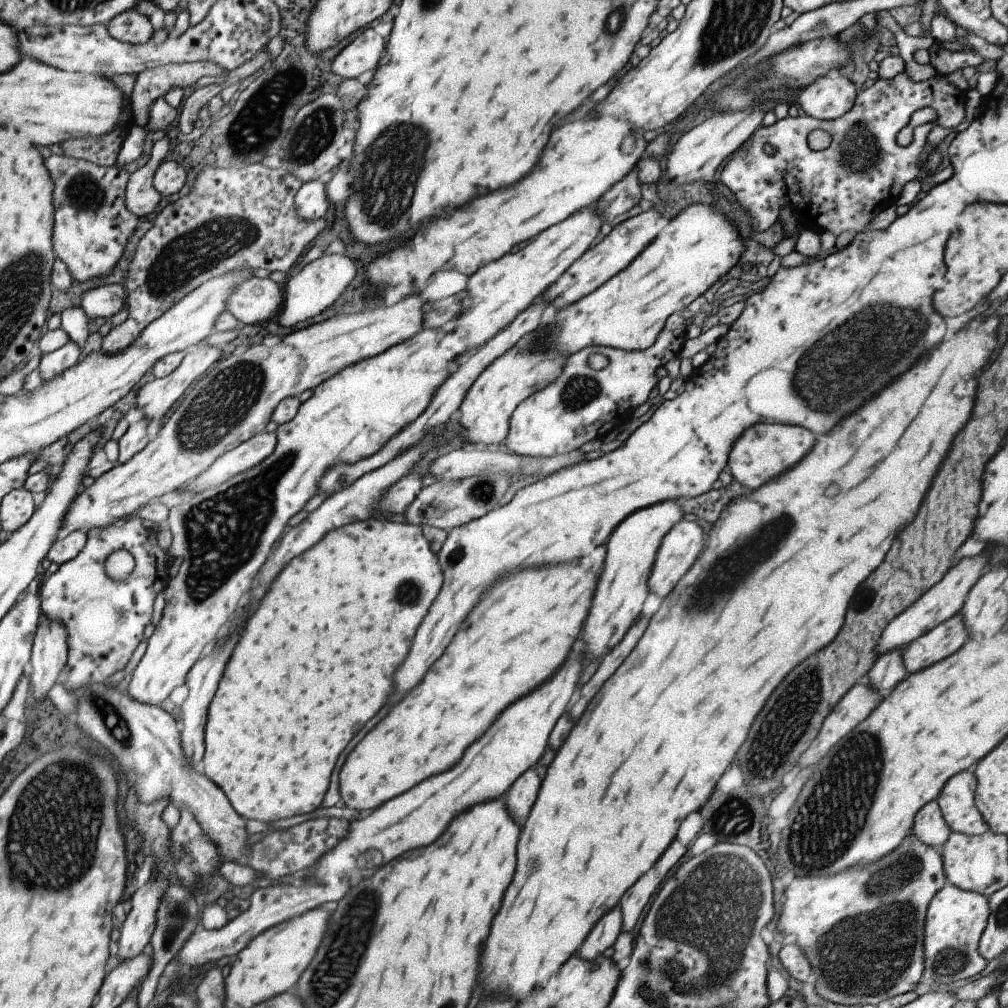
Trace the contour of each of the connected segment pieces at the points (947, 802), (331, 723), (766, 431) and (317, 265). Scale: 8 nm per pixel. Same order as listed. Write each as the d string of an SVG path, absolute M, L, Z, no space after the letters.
M971 770L954 774L939 791L937 801L941 818L954 832L979 835L988 830L974 803L976 778Z
M375 517L355 521L326 532L313 546L307 547L281 567L281 572L273 578L265 596L253 608L249 618L244 620L206 712L201 772L223 792L233 810L242 819L272 823L279 818L313 812L319 806L321 796L329 788L331 770L339 754L349 744L349 740L365 726L365 722L375 716L375 712L383 706L385 696L391 692L393 686L391 674L403 662L411 644L411 634L415 634L415 628L419 626L429 604L437 596L441 583L442 574L438 558L429 550L422 527Z
M755 424L748 426L731 445L726 465L733 479L745 488L753 490L767 482L769 478L781 474L785 468L795 464L799 456L813 446L815 438L809 430L801 426L785 426L785 424Z
M323 254L317 260L305 264L295 276L291 276L285 282L281 309L277 314L277 322L281 320L281 326L290 327L308 318L313 318L313 316L329 307L329 304L353 280L353 276L355 276L355 266L343 254Z

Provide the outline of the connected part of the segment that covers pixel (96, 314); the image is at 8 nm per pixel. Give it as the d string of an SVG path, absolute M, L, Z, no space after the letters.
M119 284L96 286L81 293L80 307L87 314L88 322L95 318L111 318L121 310L125 302L125 292Z

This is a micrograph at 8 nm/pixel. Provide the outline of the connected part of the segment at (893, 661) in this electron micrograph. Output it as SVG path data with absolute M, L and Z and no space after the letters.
M891 649L874 660L863 680L865 684L877 689L881 696L887 697L906 676L901 650Z

